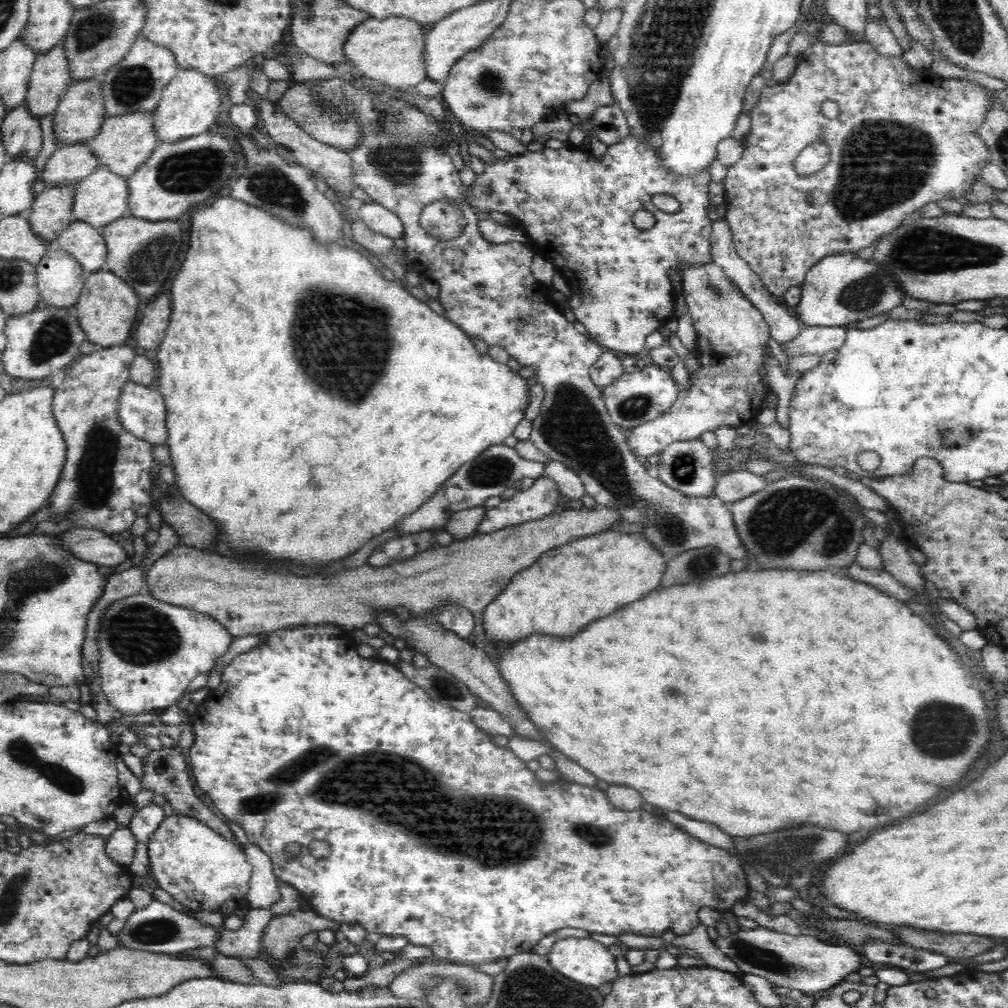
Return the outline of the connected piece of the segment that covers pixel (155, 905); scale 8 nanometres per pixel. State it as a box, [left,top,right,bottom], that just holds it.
[118,901,217,955]

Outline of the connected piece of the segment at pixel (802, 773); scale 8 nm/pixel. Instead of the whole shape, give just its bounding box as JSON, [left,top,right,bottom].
[496,569,989,836]

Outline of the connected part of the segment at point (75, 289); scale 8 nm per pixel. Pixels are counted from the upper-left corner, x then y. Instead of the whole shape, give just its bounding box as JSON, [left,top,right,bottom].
[35,248,85,308]

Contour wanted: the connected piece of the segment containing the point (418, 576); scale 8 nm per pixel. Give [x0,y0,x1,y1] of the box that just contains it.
[145,505,620,638]

